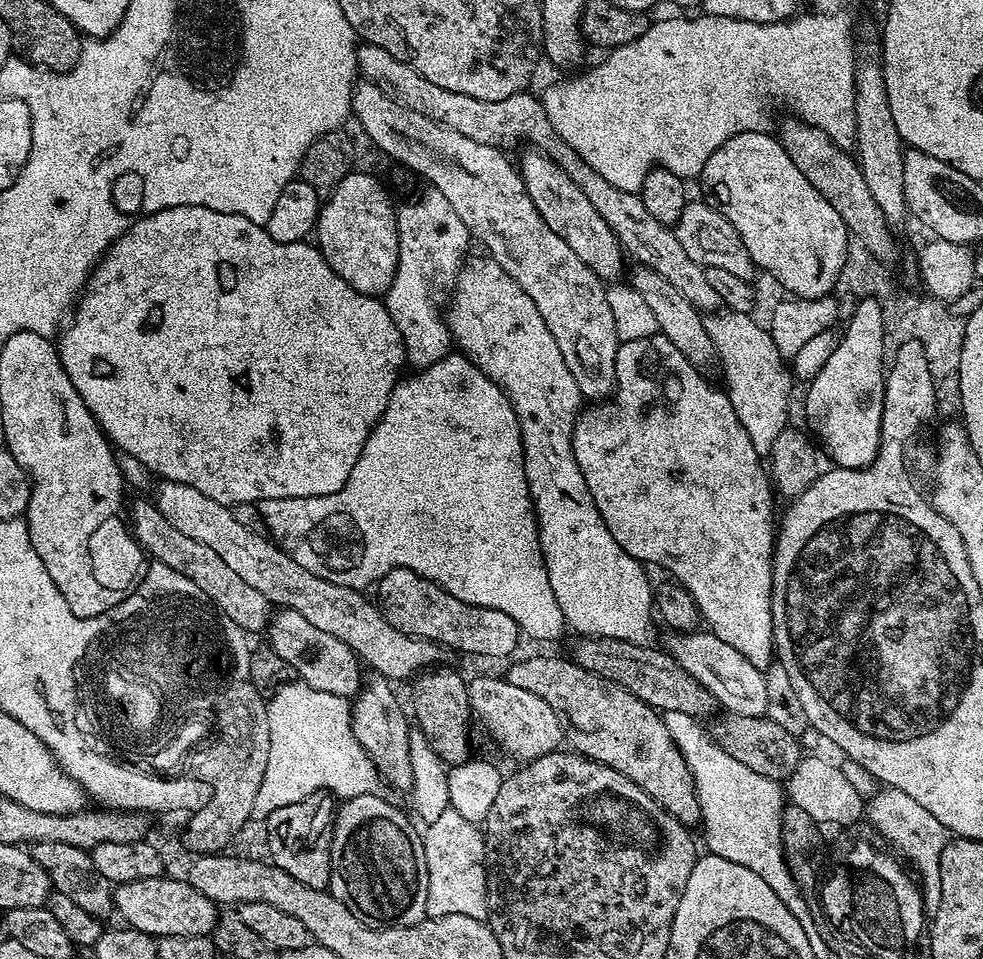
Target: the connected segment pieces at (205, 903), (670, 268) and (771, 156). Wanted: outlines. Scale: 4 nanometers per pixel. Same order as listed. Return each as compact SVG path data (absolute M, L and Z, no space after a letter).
M168 874L158 877L144 878L140 881L126 882L115 885L112 900L115 904L115 915L121 916L127 927L144 932L147 936L159 938L162 936L207 936L217 925L218 906L206 894L198 894L187 879L171 880Z
M361 43L356 49L356 66L359 75L365 81L387 89L403 107L412 108L429 116L435 124L446 126L450 130L458 130L458 134L466 134L466 138L474 138L474 142L482 142L486 146L505 146L515 140L525 140L528 146L535 146L539 151L549 155L559 168L567 170L568 176L590 198L590 206L606 218L606 226L614 230L620 247L629 257L636 259L637 265L654 270L672 283L702 314L712 314L721 307L720 295L714 286L710 286L710 278L706 278L705 268L690 260L682 250L675 231L669 225L658 222L650 210L640 201L639 195L626 190L618 190L618 186L610 186L599 174L588 165L569 144L557 136L539 95L531 96L525 90L510 98L502 98L502 102L482 102L482 98L470 98L470 94L454 94L454 90L442 90L442 86L434 86L426 78L418 74L409 64L402 63L394 54L382 50L382 46Z
M768 130L763 132L740 132L722 146L718 146L718 150L714 150L714 154L710 154L710 158L706 158L706 166L699 174L698 183L704 187L706 194L704 196L707 197L711 205L719 209L719 212L730 222L730 226L734 226L734 230L738 230L738 234L742 238L746 250L750 250L750 258L756 265L763 269L763 271L765 268L788 291L785 293L802 299L818 299L829 295L836 287L840 271L843 270L843 264L847 260L850 233L846 225L842 222L842 214L838 214L838 210L834 210L834 206L830 206L827 198L809 182L806 174L802 174L802 170L798 170L798 166L792 161L790 154L784 149L779 139L773 133L771 136L770 133L771 131Z

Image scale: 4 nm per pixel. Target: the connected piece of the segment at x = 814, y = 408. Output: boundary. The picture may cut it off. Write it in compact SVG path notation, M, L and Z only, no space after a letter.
M864 298L864 299L861 299L859 303L857 303L860 305L858 305L857 308L853 310L852 317L849 318L848 325L846 325L844 328L844 336L842 332L842 335L839 337L839 340L837 341L836 350L834 354L832 354L830 358L826 360L826 366L824 366L822 370L820 370L818 374L814 377L814 379L812 379L812 381L807 385L808 393L806 393L804 396L804 412L806 415L808 415L809 422L812 423L813 429L811 428L811 431L813 433L815 433L814 431L816 431L817 434L820 435L821 441L819 440L819 443L822 445L822 448L823 448L822 443L824 443L824 448L826 451L828 451L829 458L833 460L831 463L835 465L835 467L838 467L838 468L869 468L870 465L872 465L872 463L874 462L874 458L876 457L876 455L878 454L878 450L880 449L880 427L882 426L882 410L884 409L884 378L886 375L886 367L883 362L883 324L884 324L883 310L884 310L885 305L883 303L875 304L876 302L877 301L875 299Z

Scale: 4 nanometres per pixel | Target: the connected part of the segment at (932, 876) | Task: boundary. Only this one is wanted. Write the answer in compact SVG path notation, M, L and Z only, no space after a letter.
M887 786L881 787L867 801L866 820L869 820L893 844L891 847L911 865L914 872L914 867L916 867L915 875L922 889L925 917L930 918L938 914L938 902L942 902L940 863L942 862L942 850L950 839L948 829L942 826L942 822L938 822L938 818L934 818L934 814L930 814L930 810L925 810L920 803L914 802L910 794Z

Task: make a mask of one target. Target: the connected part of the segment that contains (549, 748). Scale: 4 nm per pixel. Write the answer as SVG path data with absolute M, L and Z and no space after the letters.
M476 676L468 680L468 697L473 717L488 727L489 734L500 743L502 751L517 756L520 762L537 760L563 745L560 744L564 740L565 728L562 718L553 708L546 706L538 694L510 686L506 678Z

